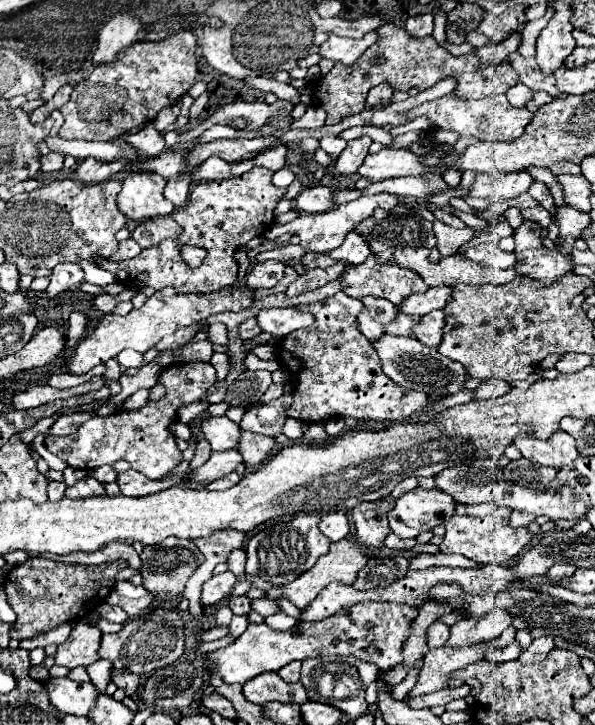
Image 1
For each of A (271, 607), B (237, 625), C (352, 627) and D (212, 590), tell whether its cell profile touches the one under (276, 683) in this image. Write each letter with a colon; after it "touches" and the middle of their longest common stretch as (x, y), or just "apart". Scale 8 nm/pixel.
A: apart
B: apart
C: touches (259, 674)
D: apart

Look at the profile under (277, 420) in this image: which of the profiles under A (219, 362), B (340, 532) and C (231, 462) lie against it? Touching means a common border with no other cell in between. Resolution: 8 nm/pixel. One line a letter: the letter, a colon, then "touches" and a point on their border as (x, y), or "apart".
A: apart
B: apart
C: apart

